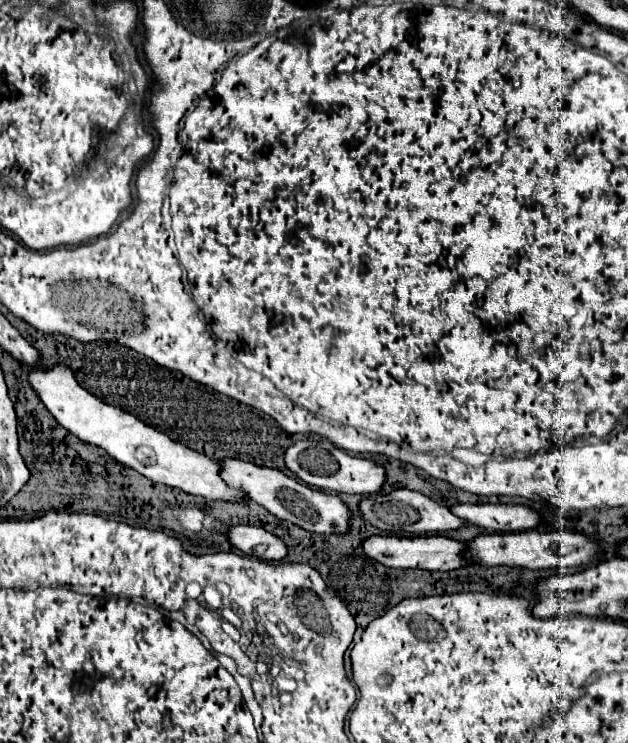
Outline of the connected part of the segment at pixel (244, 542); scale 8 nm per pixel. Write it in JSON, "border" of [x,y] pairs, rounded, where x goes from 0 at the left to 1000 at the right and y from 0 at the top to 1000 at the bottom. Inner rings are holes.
{"border":[[[371,708],[365,713],[365,727],[374,738],[390,746],[409,748],[412,754],[444,756],[457,748],[454,729],[409,708]]]}

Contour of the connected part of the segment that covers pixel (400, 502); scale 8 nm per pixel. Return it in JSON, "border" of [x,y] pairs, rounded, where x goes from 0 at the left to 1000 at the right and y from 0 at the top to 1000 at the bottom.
{"border":[[[629,659],[616,668],[610,665],[594,665],[594,668],[584,668],[575,678],[575,692],[578,697],[616,716],[616,719],[632,719],[632,721],[674,721],[674,719],[696,719],[696,716],[715,716],[715,713],[731,713],[737,708],[744,708],[740,700],[731,700],[712,681],[693,676],[689,670],[677,668],[677,665],[667,665],[667,662],[658,662],[658,659]]]}

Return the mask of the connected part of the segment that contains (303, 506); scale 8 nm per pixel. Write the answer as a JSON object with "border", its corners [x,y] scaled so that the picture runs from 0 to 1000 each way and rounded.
{"border":[[[355,619],[355,643],[365,651],[374,651],[377,657],[390,657],[396,670],[419,684],[425,684],[432,692],[438,692],[447,700],[457,700],[489,716],[505,719],[553,719],[559,711],[559,686],[537,665],[521,665],[511,659],[502,659],[489,651],[473,649],[470,643],[451,638],[447,633],[432,630],[412,630],[406,624],[393,624],[384,619]]]}

